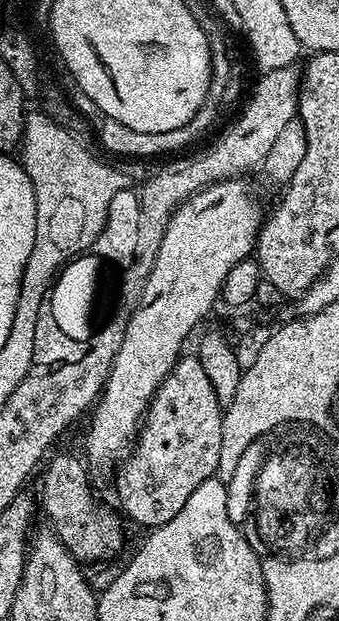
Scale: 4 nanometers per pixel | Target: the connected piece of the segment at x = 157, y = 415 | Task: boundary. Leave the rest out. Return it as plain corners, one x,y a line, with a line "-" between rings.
184,354
180,357
163,384
156,389
151,404
147,406
147,414
143,416
137,438
129,451
131,456
118,464
120,467
115,475
115,491
119,494
120,505
123,506
122,514
128,520
131,518
133,522
147,527
146,529
165,525
165,521
173,521
173,517
177,517
177,513
185,509
185,501
193,497
193,489
197,489
197,485
218,472
224,410
217,401
217,393
213,393
213,384
209,382
209,376
201,366
198,354

